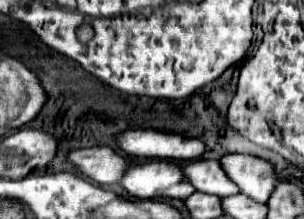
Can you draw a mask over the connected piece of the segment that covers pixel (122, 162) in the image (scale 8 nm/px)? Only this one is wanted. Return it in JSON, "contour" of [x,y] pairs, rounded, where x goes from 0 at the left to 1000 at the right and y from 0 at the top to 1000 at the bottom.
{"contour":[[[303,667],[303,676],[263,676],[237,685],[224,703],[224,731],[243,749],[243,767],[303,813],[309,831],[349,849],[388,831],[401,795],[414,795],[414,758],[434,758],[428,721],[408,721],[382,685],[355,667]]]}

